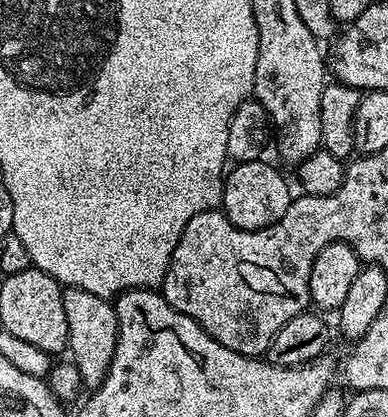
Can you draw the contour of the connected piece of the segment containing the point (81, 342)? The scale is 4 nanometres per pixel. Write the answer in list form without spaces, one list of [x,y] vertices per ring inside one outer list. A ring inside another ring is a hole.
[[[67,287],[62,296],[62,308],[66,312],[66,328],[68,329],[68,350],[71,361],[75,363],[83,378],[83,385],[95,388],[102,384],[114,356],[114,348],[118,340],[118,324],[115,305],[102,296],[94,296],[94,292],[86,292],[82,288]]]

